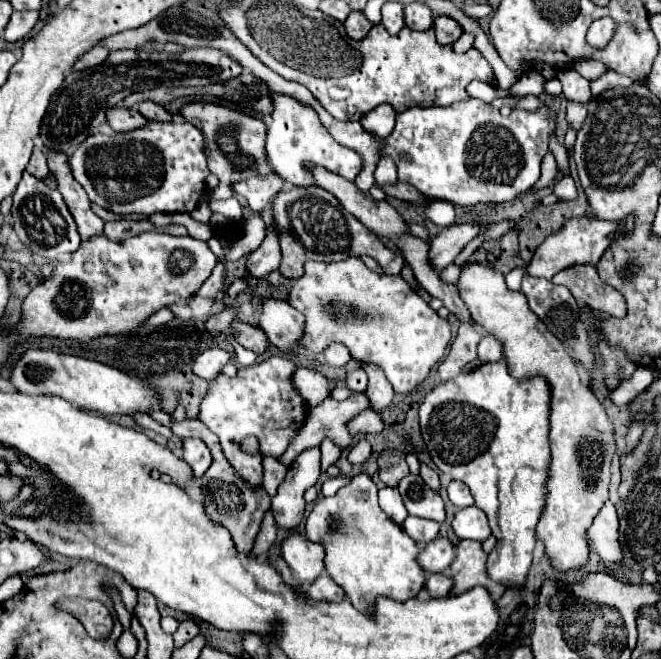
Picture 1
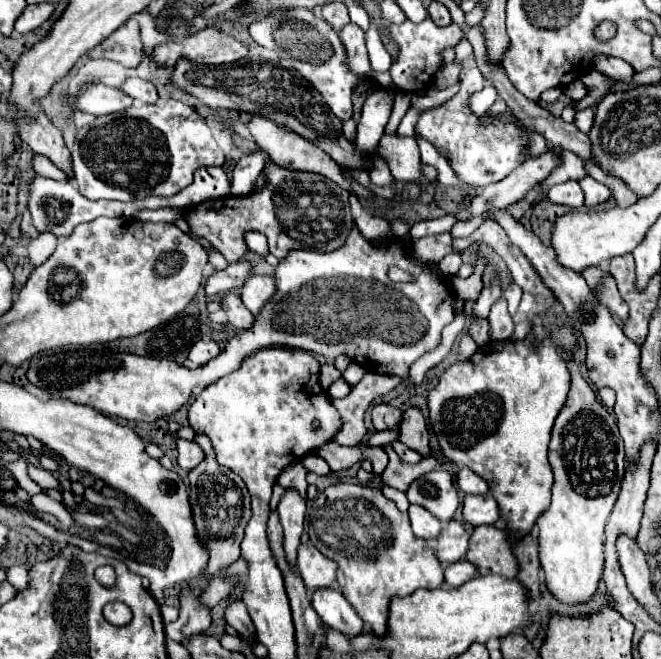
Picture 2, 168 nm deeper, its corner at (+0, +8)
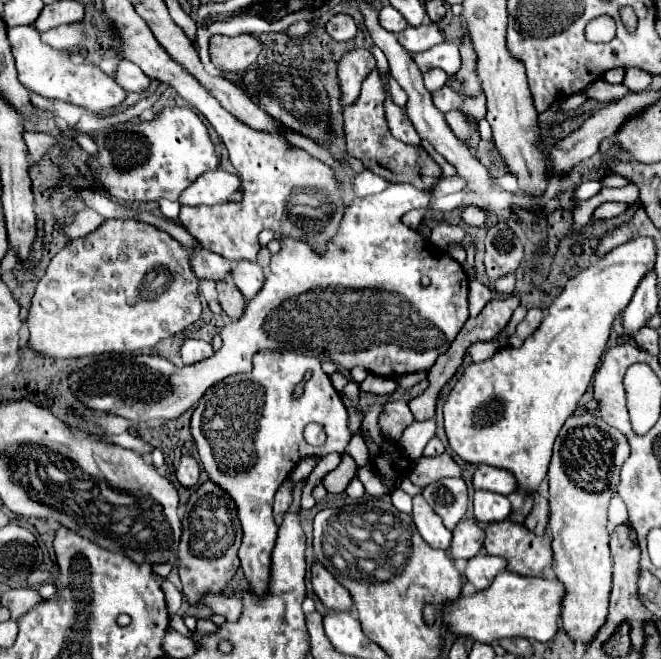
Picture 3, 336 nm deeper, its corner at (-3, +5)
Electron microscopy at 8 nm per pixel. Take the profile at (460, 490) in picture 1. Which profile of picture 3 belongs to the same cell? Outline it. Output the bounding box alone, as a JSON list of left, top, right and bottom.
[472,464,516,496]

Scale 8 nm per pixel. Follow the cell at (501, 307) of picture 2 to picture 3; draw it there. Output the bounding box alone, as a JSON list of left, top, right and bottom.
[494,274,514,296]

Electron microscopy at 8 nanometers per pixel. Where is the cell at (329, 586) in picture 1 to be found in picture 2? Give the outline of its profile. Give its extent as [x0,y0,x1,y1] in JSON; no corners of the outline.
[313,589,365,639]

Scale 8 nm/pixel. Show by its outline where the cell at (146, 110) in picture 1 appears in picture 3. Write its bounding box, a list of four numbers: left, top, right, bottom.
[114,60,150,94]

